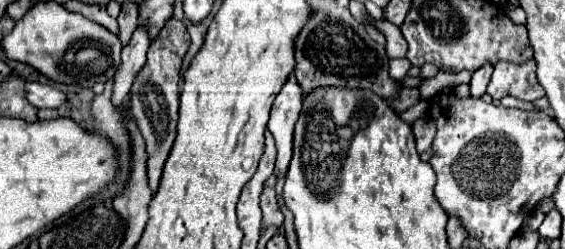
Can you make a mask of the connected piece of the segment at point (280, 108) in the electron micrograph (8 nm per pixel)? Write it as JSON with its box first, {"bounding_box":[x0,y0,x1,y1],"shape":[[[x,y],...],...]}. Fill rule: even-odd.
{"bounding_box":[265,76,301,188],"shape":[[[291,76],[291,80],[287,80],[283,90],[275,98],[271,118],[267,124],[269,132],[275,138],[275,146],[277,146],[275,170],[273,170],[271,178],[267,178],[265,182],[265,186],[269,188],[275,188],[279,176],[287,176],[291,154],[293,154],[291,152],[293,126],[295,126],[295,120],[299,118],[299,108],[301,108],[301,88],[299,88],[295,76]]]}

